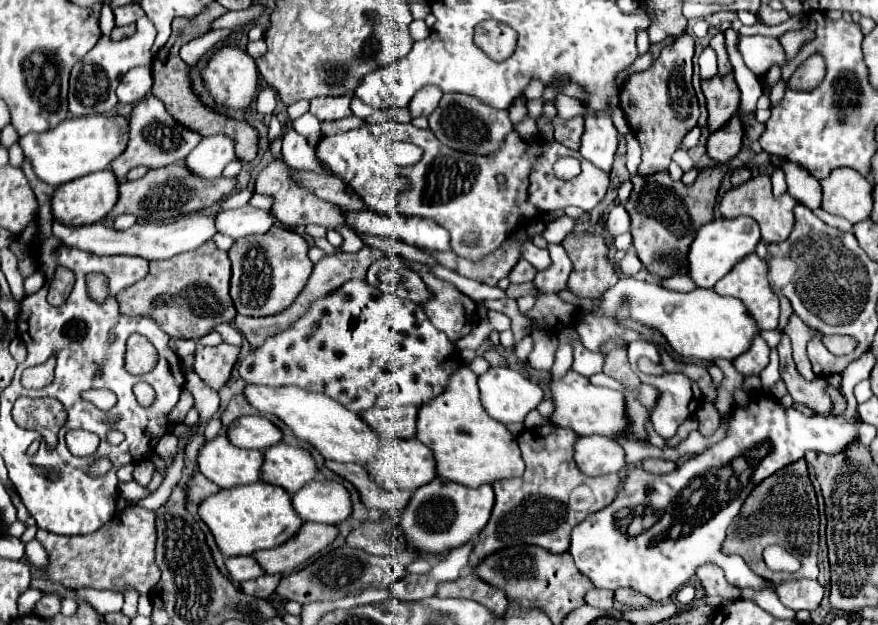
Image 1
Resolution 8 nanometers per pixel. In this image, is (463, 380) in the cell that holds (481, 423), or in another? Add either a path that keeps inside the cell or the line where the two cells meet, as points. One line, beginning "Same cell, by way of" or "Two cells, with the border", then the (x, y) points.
Same cell, by way of (473, 400)

